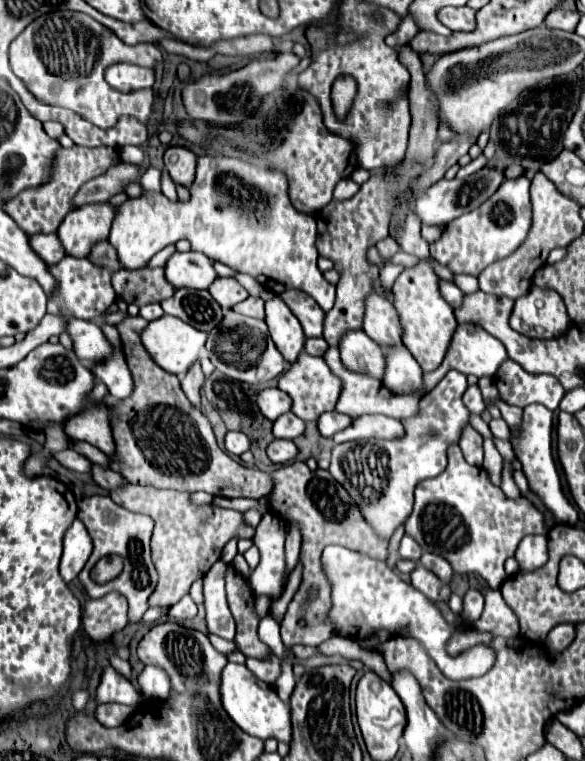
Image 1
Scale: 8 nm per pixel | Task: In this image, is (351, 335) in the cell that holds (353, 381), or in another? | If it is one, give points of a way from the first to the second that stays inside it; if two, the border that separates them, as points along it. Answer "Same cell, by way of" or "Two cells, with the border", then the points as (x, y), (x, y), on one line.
Two cells, with the border (338, 347), (342, 362), (346, 365), (346, 368), (349, 368), (351, 371), (370, 373), (370, 376), (375, 376), (376, 378), (381, 379)

